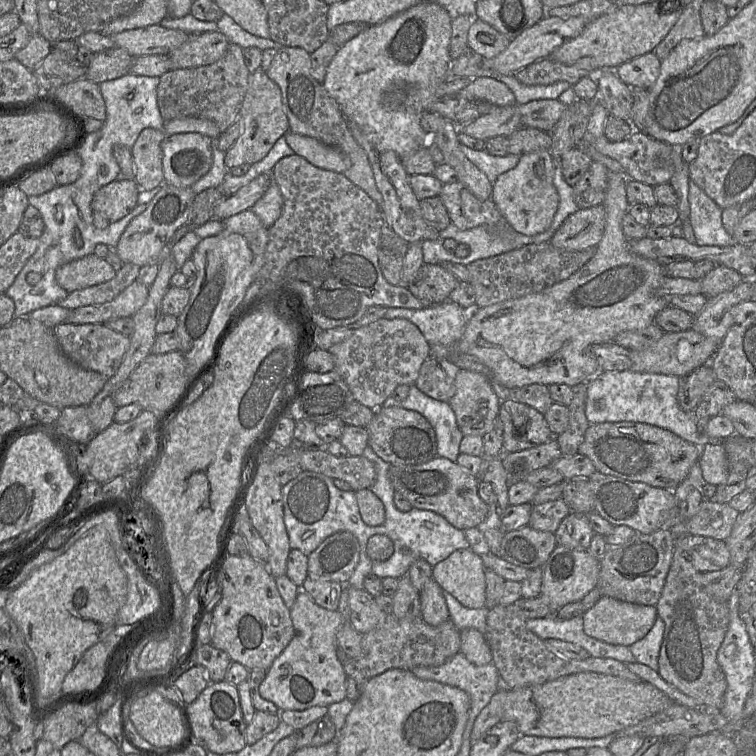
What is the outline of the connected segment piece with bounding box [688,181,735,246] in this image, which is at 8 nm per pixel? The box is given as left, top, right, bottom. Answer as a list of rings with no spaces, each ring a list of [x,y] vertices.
[[[693,181],[689,183],[689,222],[695,243],[703,246],[729,246],[735,243],[722,224],[722,211]]]

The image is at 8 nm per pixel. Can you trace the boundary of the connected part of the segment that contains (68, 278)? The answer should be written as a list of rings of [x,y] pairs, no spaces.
[[[89,254],[57,268],[55,279],[68,293],[111,280],[115,269],[105,258]]]

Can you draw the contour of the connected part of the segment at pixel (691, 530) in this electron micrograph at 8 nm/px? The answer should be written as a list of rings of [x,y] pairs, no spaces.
[[[704,499],[698,512],[686,523],[686,533],[726,540],[734,527],[739,512],[728,503]]]

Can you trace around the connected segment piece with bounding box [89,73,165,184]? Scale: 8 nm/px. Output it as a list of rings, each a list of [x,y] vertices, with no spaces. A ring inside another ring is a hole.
[[[133,73],[117,79],[104,81],[99,84],[101,94],[106,106],[106,118],[103,121],[103,130],[101,129],[96,137],[89,139],[97,139],[97,150],[101,155],[101,163],[103,168],[100,168],[102,176],[105,176],[106,184],[121,177],[121,169],[113,156],[113,147],[115,145],[124,145],[131,149],[137,140],[141,131],[145,128],[154,128],[164,131],[165,121],[162,118],[157,104],[157,87],[159,77],[139,76]],[[109,166],[111,173],[107,175]]]

